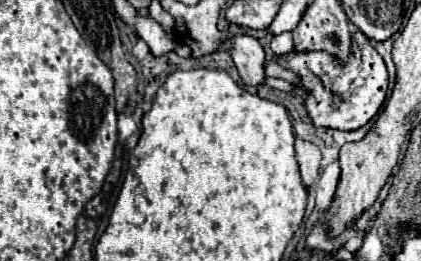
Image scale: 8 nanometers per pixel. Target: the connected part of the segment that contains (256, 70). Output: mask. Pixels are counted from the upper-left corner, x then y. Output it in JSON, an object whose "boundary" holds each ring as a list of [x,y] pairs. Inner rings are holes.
{"boundary":[[[232,35],[230,37],[230,57],[242,75],[246,85],[264,83],[264,49],[258,39],[250,35]]]}

